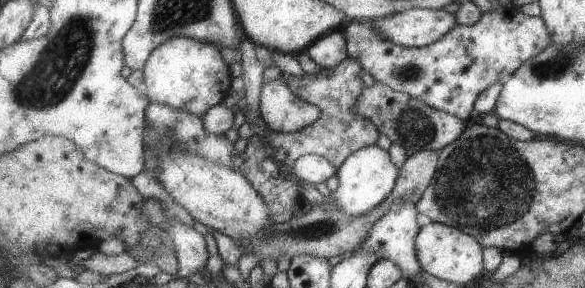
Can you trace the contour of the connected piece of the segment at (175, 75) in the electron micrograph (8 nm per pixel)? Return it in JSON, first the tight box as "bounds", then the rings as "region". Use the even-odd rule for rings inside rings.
{"bounds":[144,36,234,116],"region":[[[176,36],[151,55],[144,69],[144,88],[153,102],[205,116],[212,107],[224,102],[230,95],[234,80],[230,65],[222,55],[222,48],[214,42],[192,36]]]}

